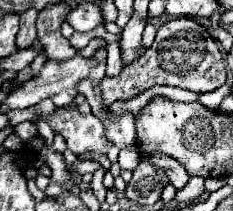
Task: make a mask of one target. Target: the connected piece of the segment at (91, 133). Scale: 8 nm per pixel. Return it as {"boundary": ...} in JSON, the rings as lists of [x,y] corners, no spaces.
{"boundary":[[[75,104],[57,108],[55,114],[45,118],[53,128],[53,132],[59,132],[65,138],[67,148],[73,154],[83,154],[83,152],[107,154],[109,148],[113,146],[105,136],[103,122],[93,114],[81,116],[79,110],[75,110]]]}

